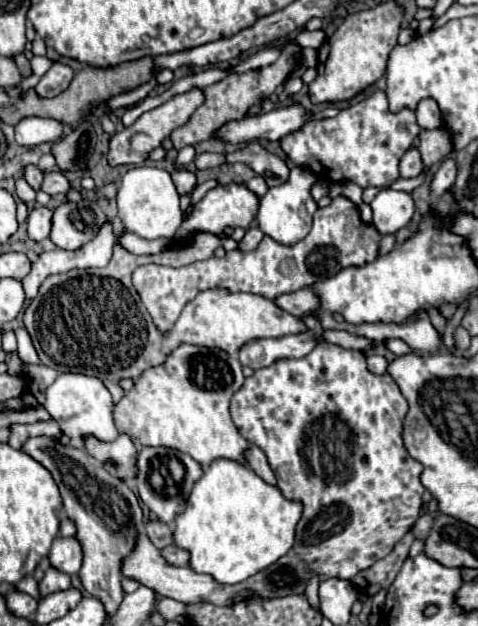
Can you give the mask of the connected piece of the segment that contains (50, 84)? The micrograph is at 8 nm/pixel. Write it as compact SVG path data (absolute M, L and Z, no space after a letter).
M56 63L48 69L48 73L40 79L40 83L34 89L40 97L56 97L70 85L72 77L74 77L74 71L70 67Z

